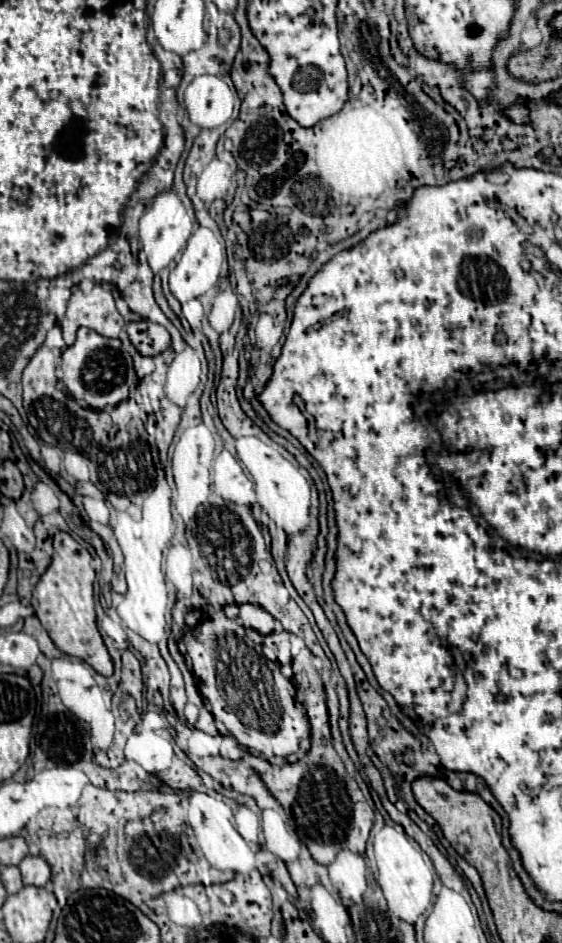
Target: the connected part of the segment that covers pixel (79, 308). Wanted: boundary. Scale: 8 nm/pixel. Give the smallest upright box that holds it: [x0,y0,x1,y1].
[61,289,125,345]

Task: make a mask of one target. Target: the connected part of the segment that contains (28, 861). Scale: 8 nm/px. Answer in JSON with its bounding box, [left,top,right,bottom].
[21,855,51,887]

